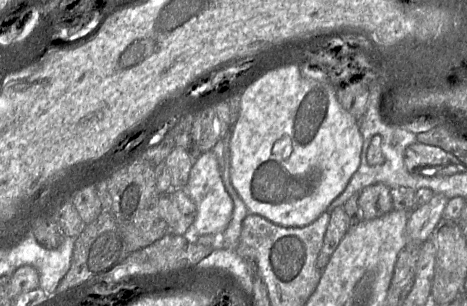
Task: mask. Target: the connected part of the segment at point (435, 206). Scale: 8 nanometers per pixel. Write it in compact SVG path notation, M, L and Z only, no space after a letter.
M434 194L428 203L415 207L409 213L406 224L407 243L424 243L430 238L436 225L442 219L442 213L448 201L444 194Z

